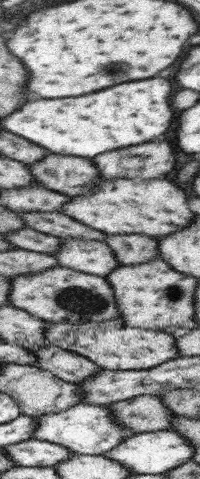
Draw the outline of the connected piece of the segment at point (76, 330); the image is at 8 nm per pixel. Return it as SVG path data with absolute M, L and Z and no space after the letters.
M121 317L103 322L61 323L44 321L44 337L49 344L85 357L105 370L145 370L179 356L175 341L164 330L129 328L124 325Z

